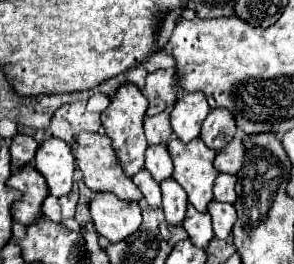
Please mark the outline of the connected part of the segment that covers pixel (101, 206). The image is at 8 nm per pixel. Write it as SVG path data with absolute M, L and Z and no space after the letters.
M95 193L89 203L93 225L111 243L129 237L141 225L141 209L135 201L123 201L113 193Z

